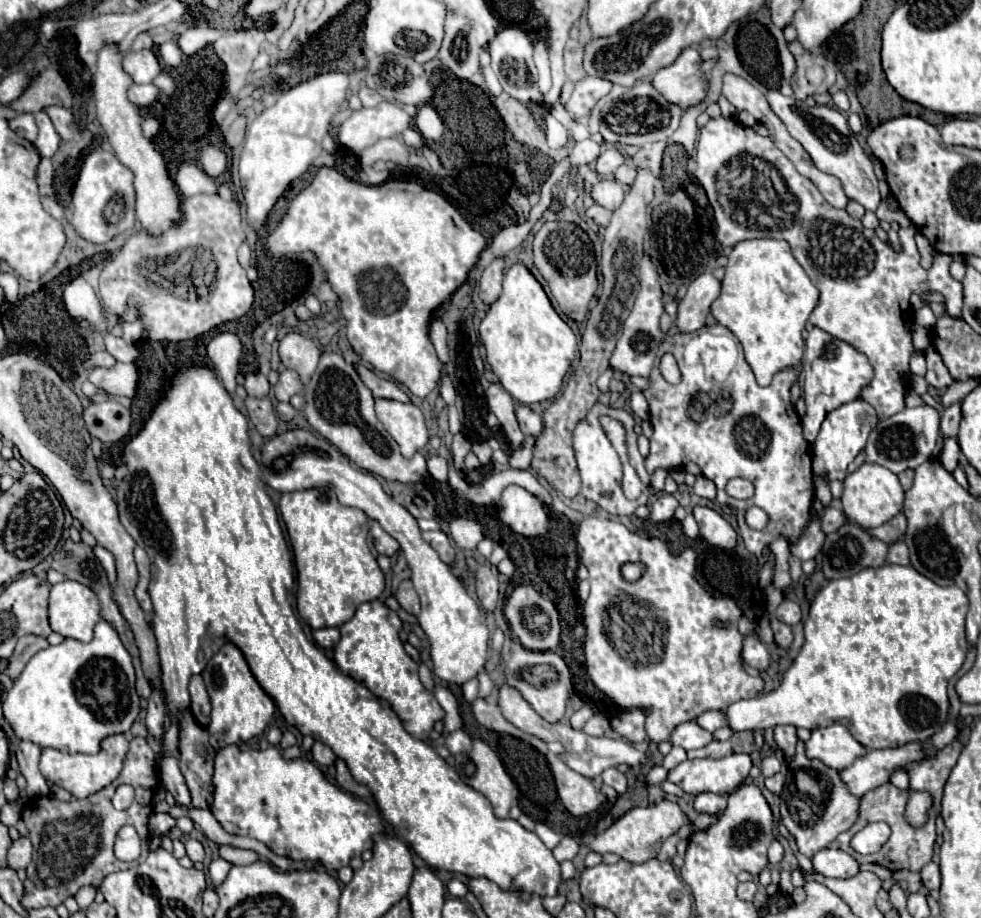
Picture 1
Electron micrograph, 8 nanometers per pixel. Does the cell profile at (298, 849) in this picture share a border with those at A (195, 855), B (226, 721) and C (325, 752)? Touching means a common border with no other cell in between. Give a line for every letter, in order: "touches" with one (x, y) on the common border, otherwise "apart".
A: apart
B: touches (228, 745)
C: touches (315, 762)

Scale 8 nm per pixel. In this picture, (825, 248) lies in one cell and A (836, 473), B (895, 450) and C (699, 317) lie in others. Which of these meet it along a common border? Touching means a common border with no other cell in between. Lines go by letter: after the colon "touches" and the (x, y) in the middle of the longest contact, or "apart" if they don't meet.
A: touches (871, 407)
B: touches (893, 414)
C: apart

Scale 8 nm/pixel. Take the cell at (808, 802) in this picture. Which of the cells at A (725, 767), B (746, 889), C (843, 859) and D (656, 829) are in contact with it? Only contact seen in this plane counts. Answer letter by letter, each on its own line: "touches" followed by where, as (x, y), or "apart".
A: apart
B: apart
C: touches (818, 851)
D: apart

